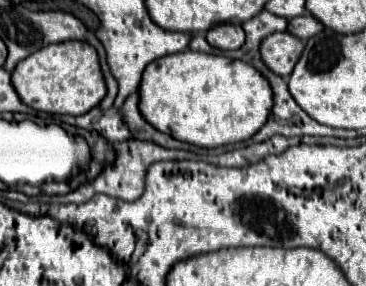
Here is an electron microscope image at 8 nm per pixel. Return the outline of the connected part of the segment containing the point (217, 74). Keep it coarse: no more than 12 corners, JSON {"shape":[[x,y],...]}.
{"shape":[[242,60],[146,66],[142,116],[200,148],[252,138],[274,92]]}

